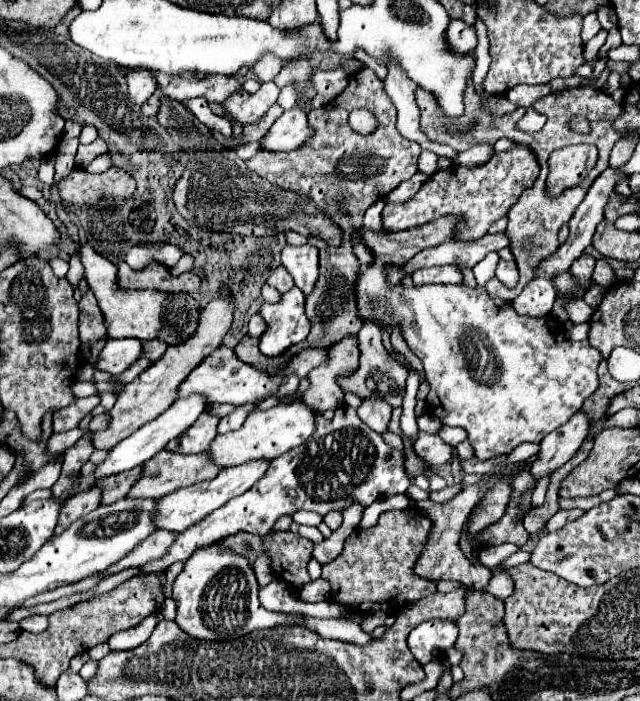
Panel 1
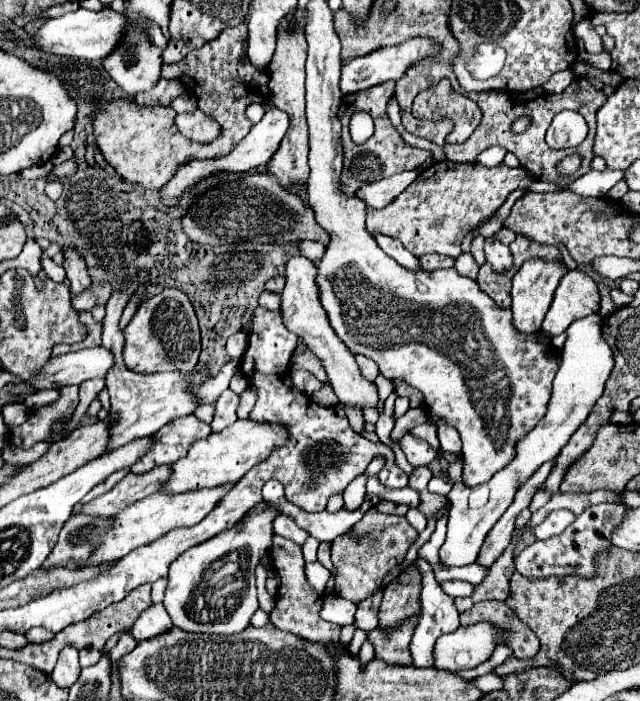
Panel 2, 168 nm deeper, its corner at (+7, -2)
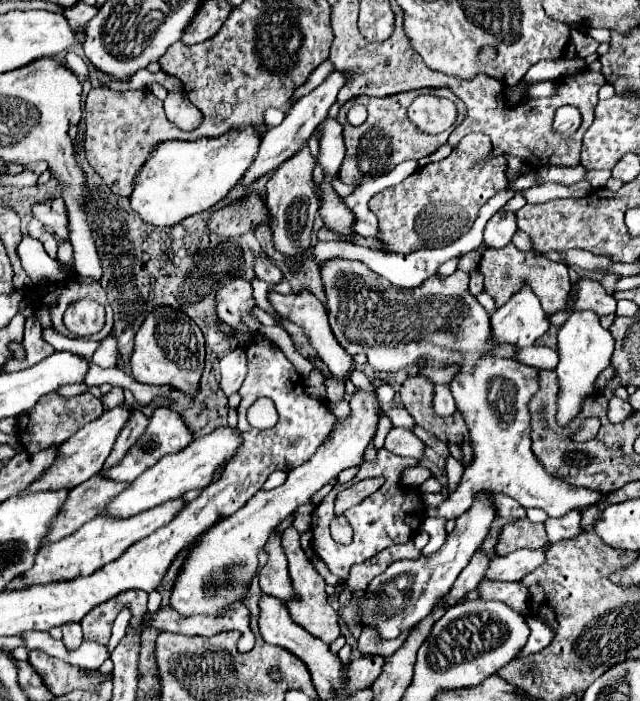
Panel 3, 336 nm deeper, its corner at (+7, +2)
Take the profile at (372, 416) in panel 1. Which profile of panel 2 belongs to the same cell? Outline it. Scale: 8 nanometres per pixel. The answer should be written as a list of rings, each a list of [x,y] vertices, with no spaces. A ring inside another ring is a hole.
[[[295,256],[287,262],[287,284],[285,284],[285,290],[281,292],[283,324],[287,330],[291,330],[299,338],[303,338],[307,342],[307,348],[319,358],[319,362],[325,368],[329,382],[331,382],[341,404],[355,404],[361,408],[375,406],[378,404],[379,398],[377,387],[373,382],[363,378],[363,374],[357,368],[355,356],[345,348],[345,344],[333,332],[329,318],[327,318],[327,314],[319,302],[315,272],[317,272],[315,264],[311,260],[307,260],[305,256]]]

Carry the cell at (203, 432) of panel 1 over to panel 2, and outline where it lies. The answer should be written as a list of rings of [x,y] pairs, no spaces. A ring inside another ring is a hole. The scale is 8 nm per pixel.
[[[193,414],[175,418],[165,424],[157,434],[153,434],[151,450],[131,466],[131,472],[145,474],[157,466],[169,466],[183,458],[189,446],[199,438],[207,438],[207,424],[197,420]]]

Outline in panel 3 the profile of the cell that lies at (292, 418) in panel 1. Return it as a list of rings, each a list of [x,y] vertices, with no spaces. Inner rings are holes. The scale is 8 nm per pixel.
[[[231,426],[217,428],[211,434],[193,440],[181,452],[161,458],[153,468],[145,470],[135,482],[131,482],[131,486],[125,492],[121,492],[117,498],[113,498],[113,502],[105,508],[103,514],[115,516],[115,518],[125,518],[125,516],[129,518],[129,516],[135,516],[137,512],[149,510],[167,500],[181,498],[189,490],[203,490],[205,486],[211,484],[215,472],[219,468],[225,468],[229,464],[229,460],[233,460],[233,456],[237,456],[237,448],[241,448],[239,428],[231,428]]]

